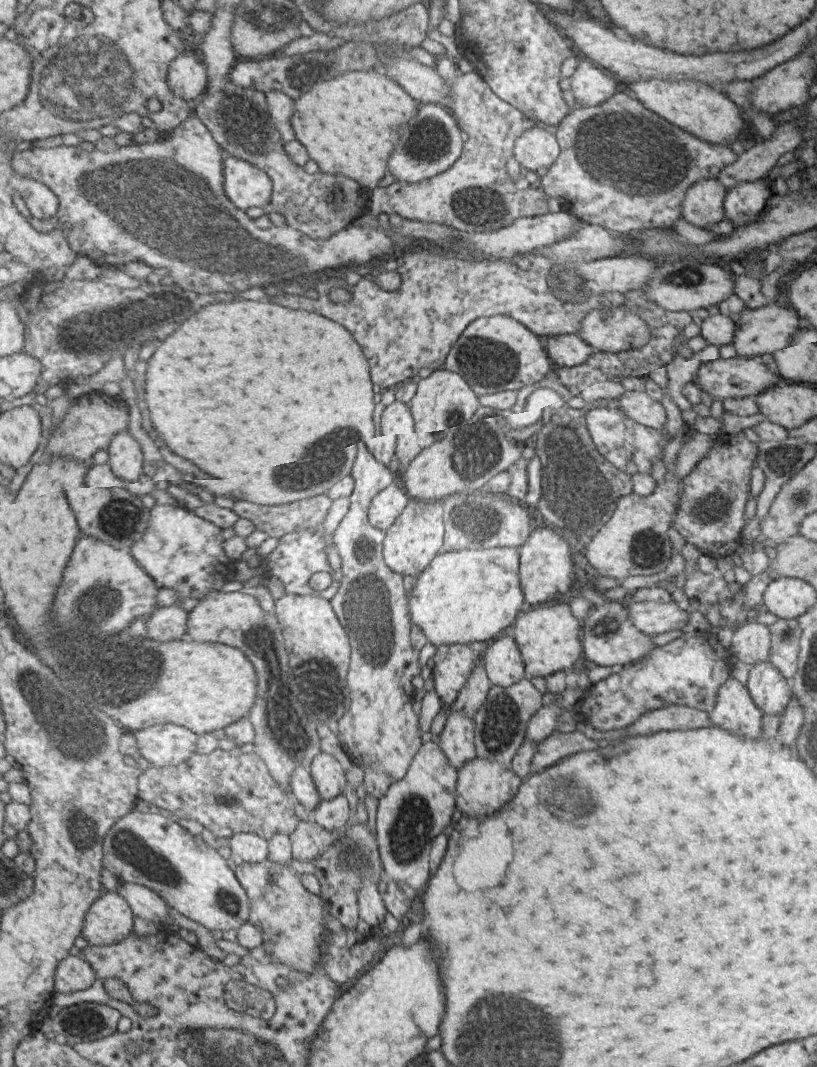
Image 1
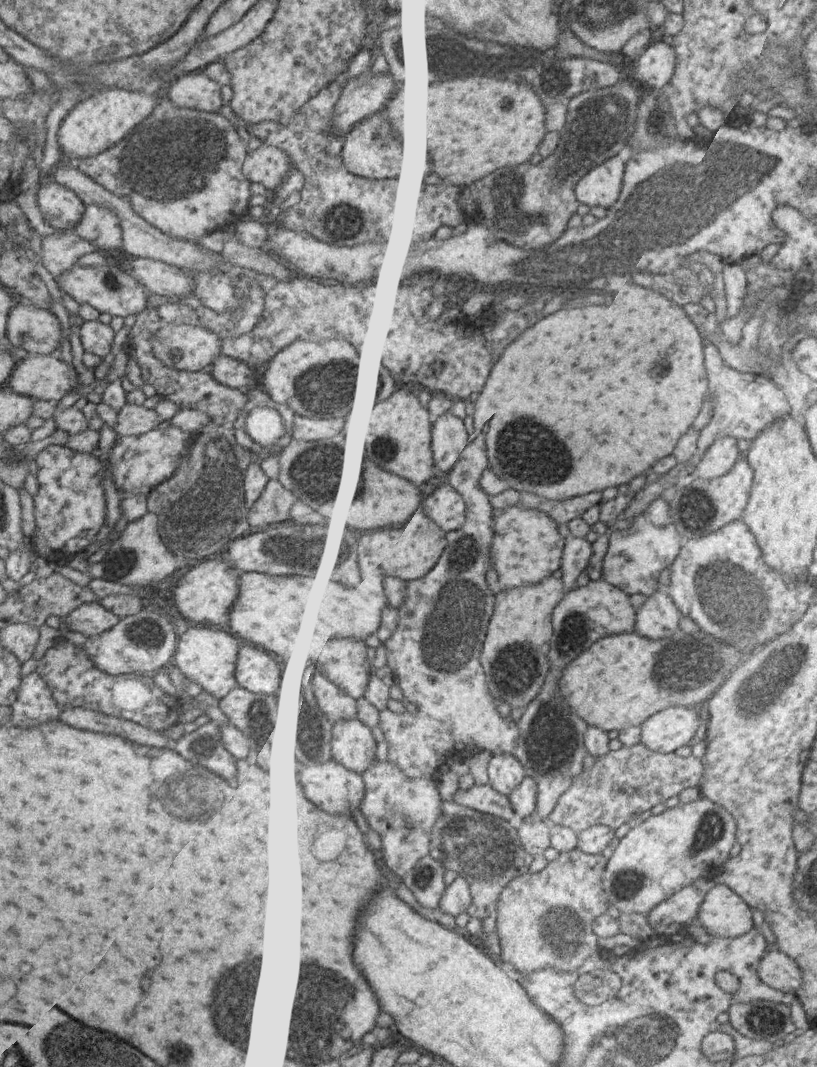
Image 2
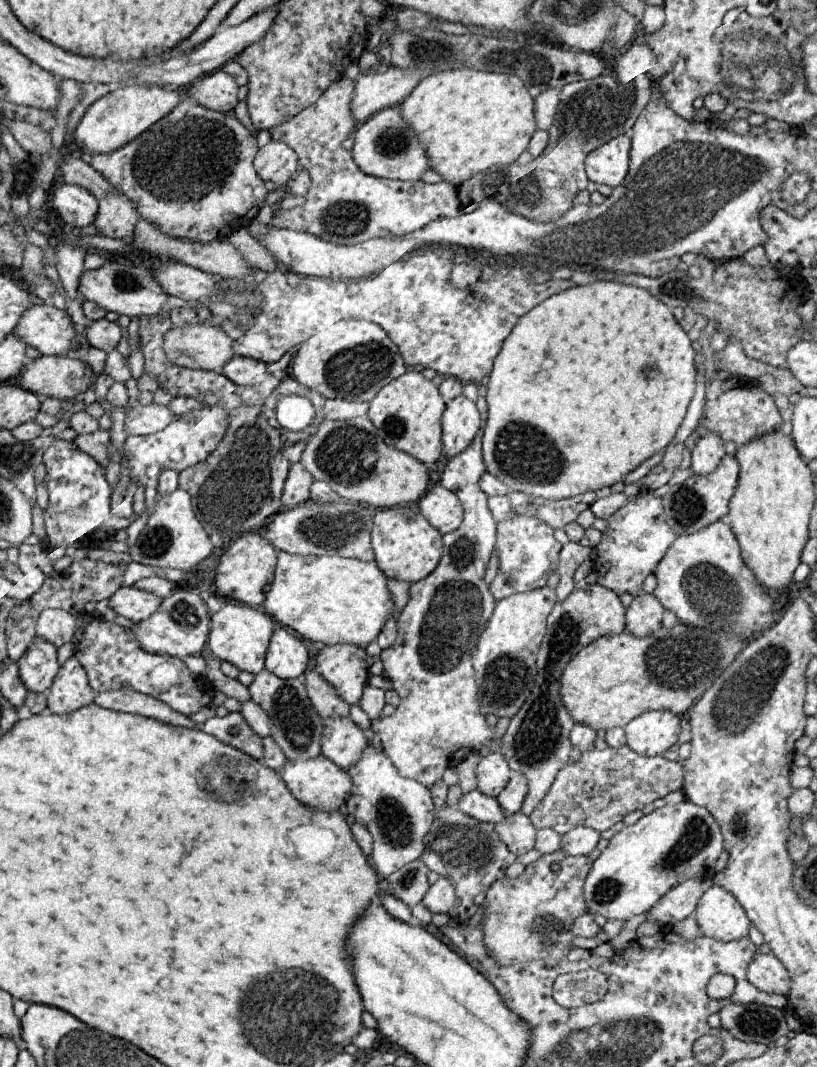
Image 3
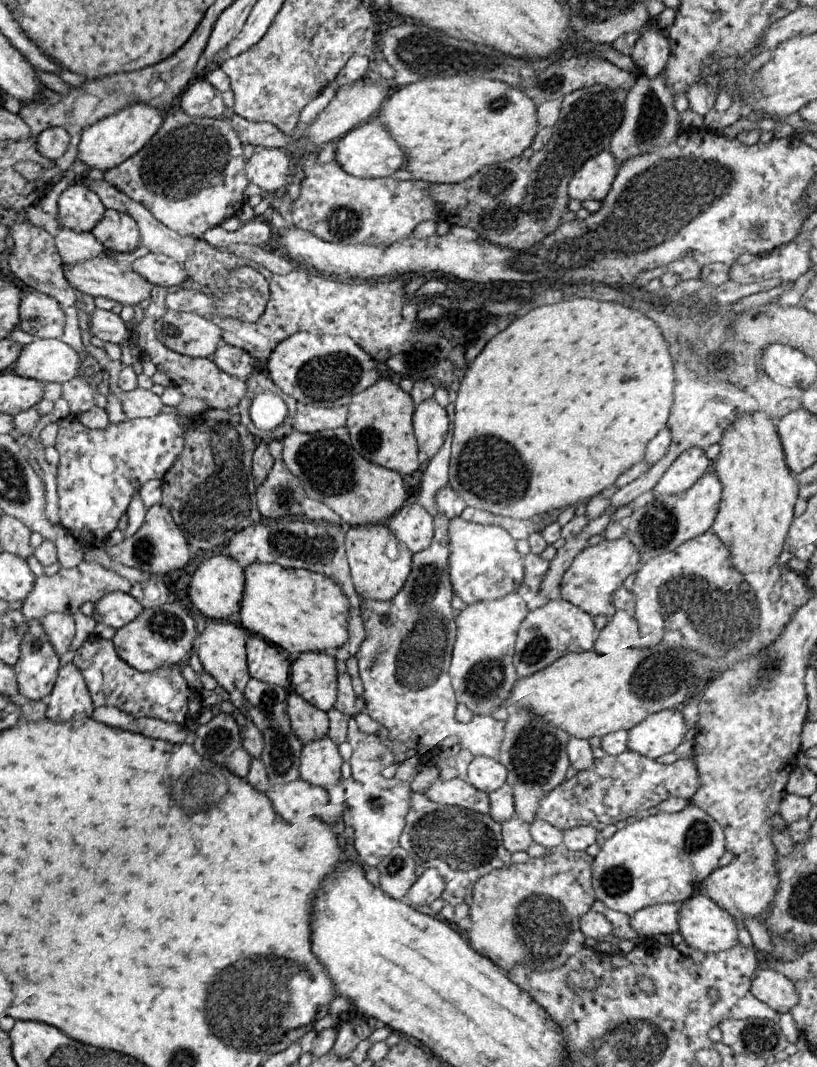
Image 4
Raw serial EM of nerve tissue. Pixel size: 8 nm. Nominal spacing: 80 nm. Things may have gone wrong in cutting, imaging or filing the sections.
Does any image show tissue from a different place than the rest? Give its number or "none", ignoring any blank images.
none

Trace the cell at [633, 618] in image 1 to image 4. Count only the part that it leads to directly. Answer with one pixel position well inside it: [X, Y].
[116, 610]

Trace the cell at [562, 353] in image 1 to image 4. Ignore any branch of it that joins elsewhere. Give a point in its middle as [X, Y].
[233, 361]

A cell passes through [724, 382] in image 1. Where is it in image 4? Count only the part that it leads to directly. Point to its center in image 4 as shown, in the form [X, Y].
[48, 360]

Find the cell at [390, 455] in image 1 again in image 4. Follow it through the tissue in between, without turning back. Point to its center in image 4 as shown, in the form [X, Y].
[432, 427]

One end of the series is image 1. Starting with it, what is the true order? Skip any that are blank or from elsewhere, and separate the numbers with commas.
1, 3, 2, 4

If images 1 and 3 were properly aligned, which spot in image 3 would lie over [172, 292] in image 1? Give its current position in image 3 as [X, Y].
[675, 278]

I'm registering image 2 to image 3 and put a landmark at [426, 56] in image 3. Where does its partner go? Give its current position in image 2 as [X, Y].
[439, 61]

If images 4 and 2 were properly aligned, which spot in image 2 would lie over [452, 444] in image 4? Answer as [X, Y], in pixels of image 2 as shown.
[489, 428]

